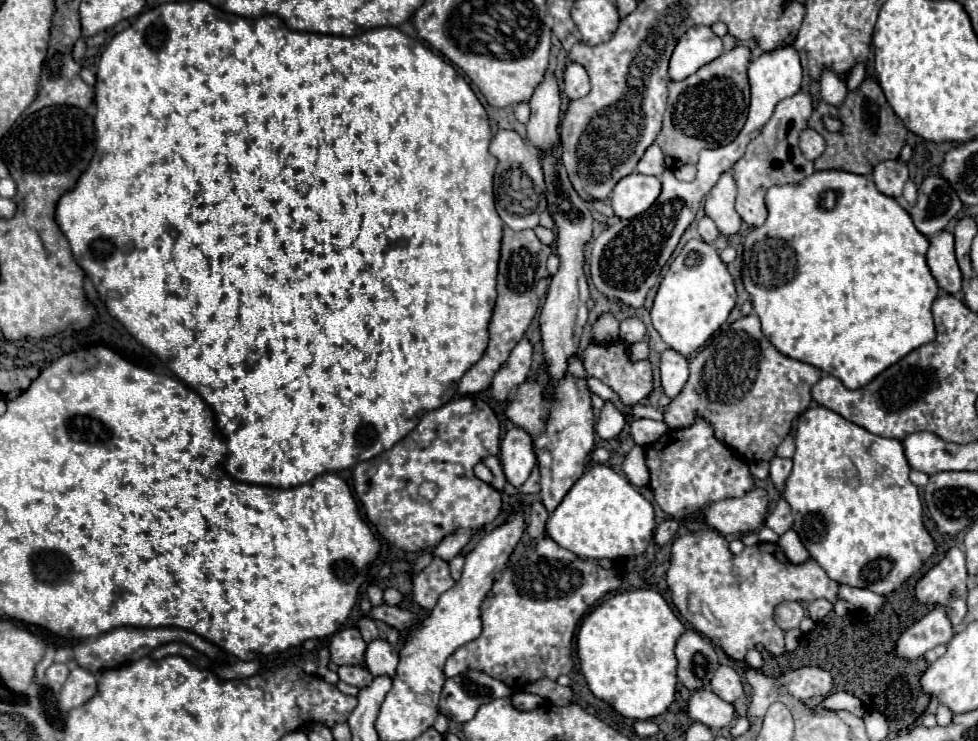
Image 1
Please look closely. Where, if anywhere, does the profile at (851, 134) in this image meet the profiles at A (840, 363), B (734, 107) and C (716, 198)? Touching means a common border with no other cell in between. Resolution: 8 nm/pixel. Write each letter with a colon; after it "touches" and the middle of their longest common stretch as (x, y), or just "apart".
A: touches (844, 170)
B: apart
C: apart

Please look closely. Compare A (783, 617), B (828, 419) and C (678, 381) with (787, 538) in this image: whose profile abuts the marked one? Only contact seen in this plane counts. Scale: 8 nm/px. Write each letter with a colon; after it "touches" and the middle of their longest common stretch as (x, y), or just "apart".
A: apart
B: touches (802, 541)
C: apart

